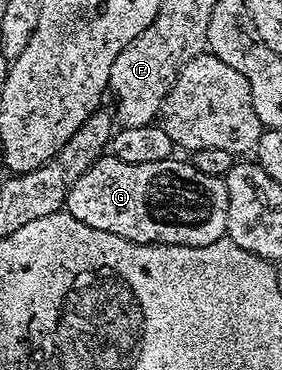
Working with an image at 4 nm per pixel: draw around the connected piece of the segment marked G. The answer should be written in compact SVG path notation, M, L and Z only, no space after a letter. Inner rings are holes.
M103 156L66 195L65 213L88 228L112 232L141 246L203 246L226 237L228 188L222 178L204 175L177 157L156 164L128 164Z

